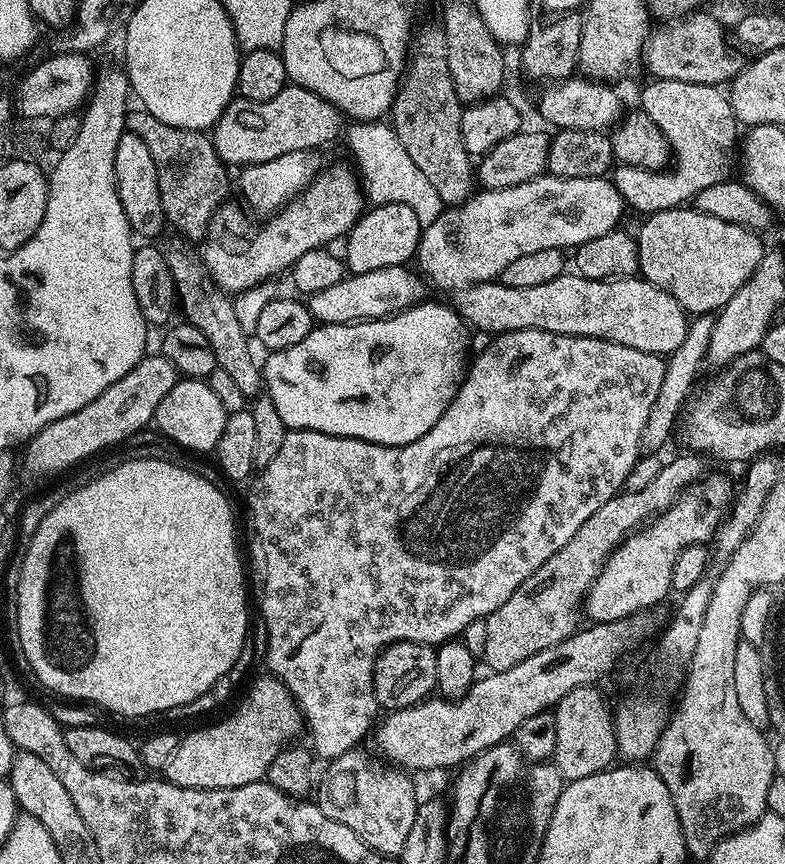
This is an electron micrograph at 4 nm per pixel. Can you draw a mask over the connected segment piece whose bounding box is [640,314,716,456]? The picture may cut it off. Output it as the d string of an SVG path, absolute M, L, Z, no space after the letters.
M693 315L688 326L686 342L682 342L682 346L678 346L678 350L674 350L667 357L662 390L658 392L658 402L654 402L654 410L650 410L650 419L646 422L646 430L642 434L641 456L649 456L661 451L665 447L663 444L671 438L672 431L676 428L676 419L679 416L681 419L682 409L689 401L690 395L688 396L688 394L696 380L696 374L700 367L705 367L710 350L710 334L714 334L715 325L715 315Z

